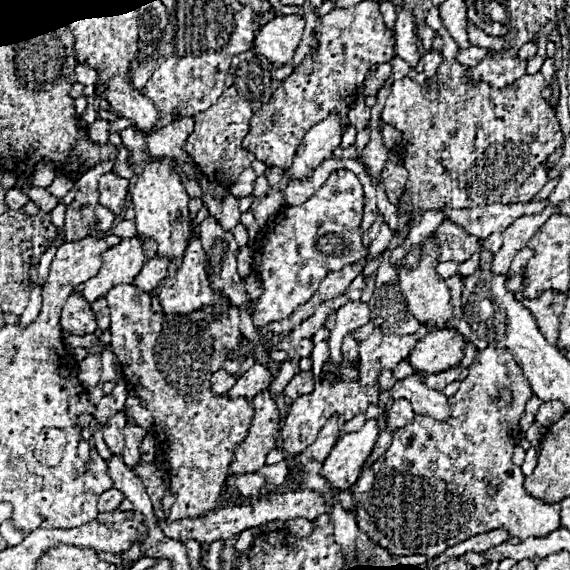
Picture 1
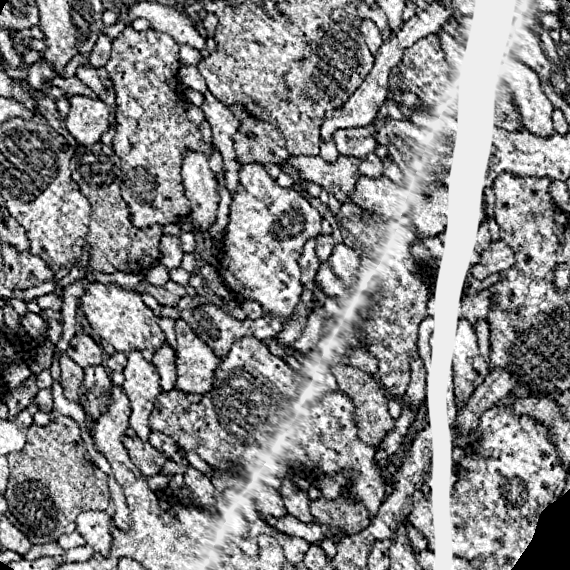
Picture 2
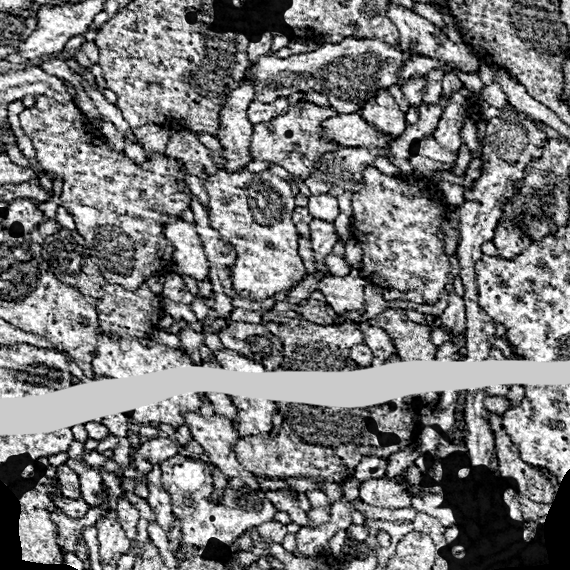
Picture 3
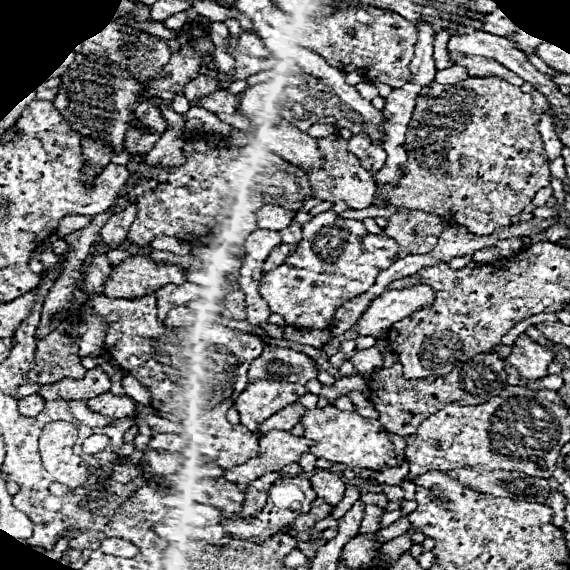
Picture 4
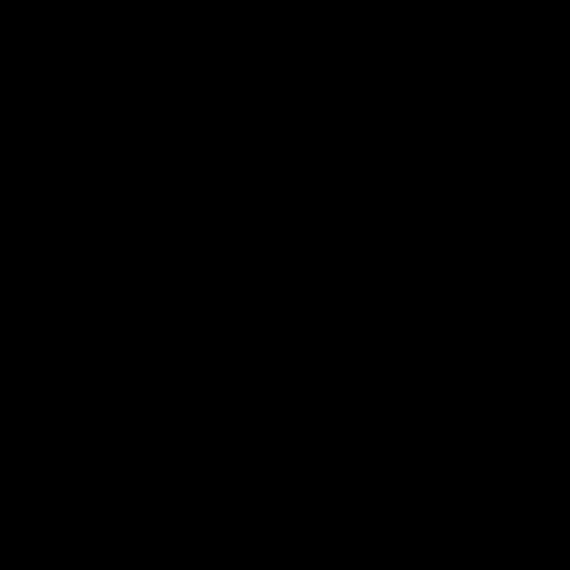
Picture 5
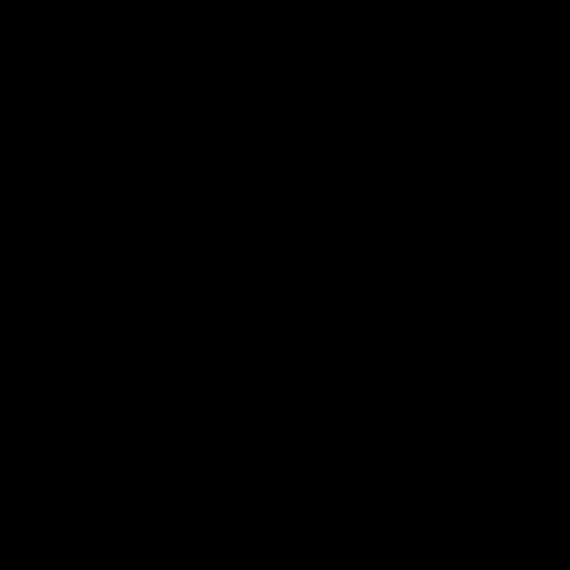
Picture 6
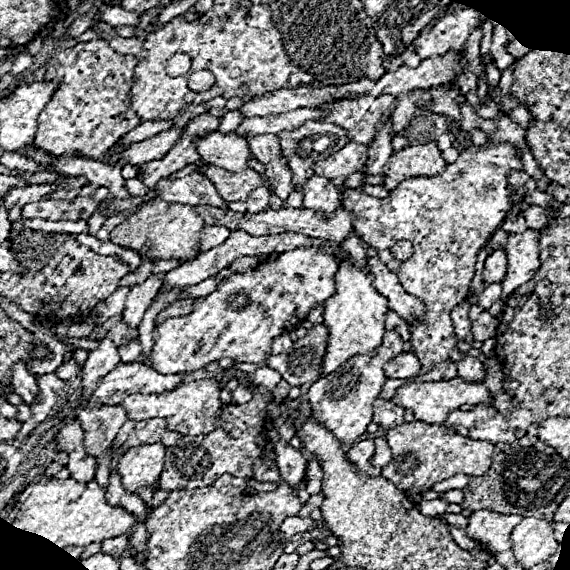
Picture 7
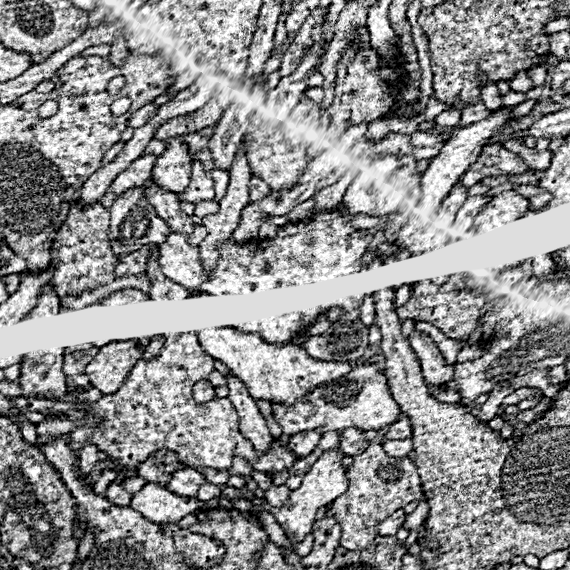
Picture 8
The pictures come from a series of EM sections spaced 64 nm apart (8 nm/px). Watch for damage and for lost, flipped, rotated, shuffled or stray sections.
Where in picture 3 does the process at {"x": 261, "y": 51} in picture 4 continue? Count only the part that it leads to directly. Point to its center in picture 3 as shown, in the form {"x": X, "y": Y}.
{"x": 412, "y": 89}

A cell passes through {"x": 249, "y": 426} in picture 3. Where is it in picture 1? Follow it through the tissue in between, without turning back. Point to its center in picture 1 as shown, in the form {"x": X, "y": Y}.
{"x": 188, "y": 290}

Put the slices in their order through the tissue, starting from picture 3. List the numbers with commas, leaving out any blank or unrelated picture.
3, 4, 2, 1, 7, 8

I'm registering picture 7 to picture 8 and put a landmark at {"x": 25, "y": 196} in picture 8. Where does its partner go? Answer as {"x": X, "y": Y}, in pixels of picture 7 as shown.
{"x": 329, "y": 38}

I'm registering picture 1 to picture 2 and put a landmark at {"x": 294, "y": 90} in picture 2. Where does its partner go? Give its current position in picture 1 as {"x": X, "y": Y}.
{"x": 442, "y": 160}

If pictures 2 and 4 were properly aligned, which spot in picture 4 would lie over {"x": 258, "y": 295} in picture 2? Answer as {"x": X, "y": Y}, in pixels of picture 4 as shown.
{"x": 285, "y": 309}

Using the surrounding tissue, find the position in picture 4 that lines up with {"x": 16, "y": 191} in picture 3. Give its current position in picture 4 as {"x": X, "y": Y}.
{"x": 553, "y": 348}

